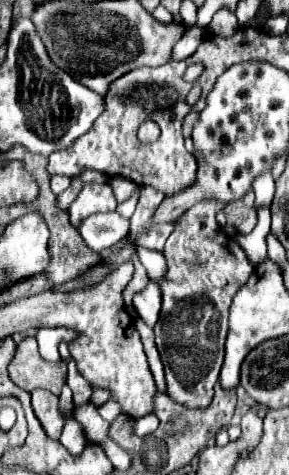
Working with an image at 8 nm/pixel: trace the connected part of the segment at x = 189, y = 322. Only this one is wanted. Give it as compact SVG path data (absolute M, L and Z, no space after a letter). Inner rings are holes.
M206 200L196 204L188 212L184 212L176 222L174 234L166 240L162 250L168 270L164 280L158 284L162 288L162 312L158 324L154 326L156 348L162 356L164 376L166 376L166 394L182 404L184 408L208 408L214 396L214 384L218 382L218 374L224 360L224 340L228 334L228 308L232 304L234 294L240 286L244 286L254 270L248 262L244 250L238 242L222 232L218 226L216 214L225 205L214 200Z

